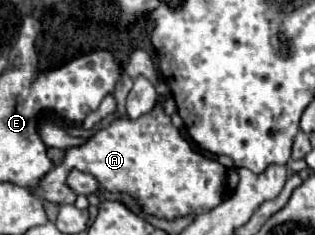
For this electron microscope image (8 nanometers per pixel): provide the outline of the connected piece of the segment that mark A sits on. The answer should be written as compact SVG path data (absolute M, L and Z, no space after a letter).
M159 105L153 109L153 113L147 113L137 121L115 119L107 129L97 131L83 145L65 149L63 161L51 167L51 171L39 179L31 193L55 205L73 204L77 195L65 185L67 175L73 169L91 173L107 191L131 193L135 199L139 199L147 213L165 219L193 215L217 207L223 201L221 185L227 173L217 159L199 155L179 133L179 129L171 125L171 119Z

